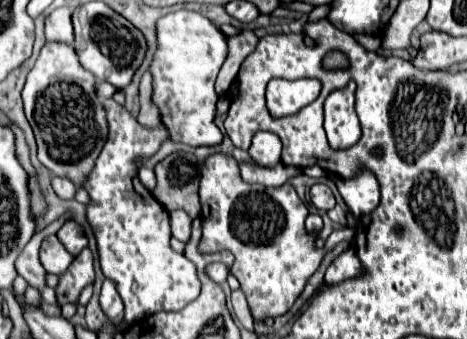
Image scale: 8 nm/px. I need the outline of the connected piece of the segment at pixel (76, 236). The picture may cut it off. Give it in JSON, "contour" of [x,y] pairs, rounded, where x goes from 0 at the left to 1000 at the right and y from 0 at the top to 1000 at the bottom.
{"contour":[[[156,649],[139,655],[139,661],[131,667],[131,678],[122,684],[122,696],[126,696],[126,708],[139,720],[139,732],[143,732],[152,749],[161,749],[161,755],[186,726],[186,702],[182,702],[178,673],[173,673],[165,655],[156,655]]]}

